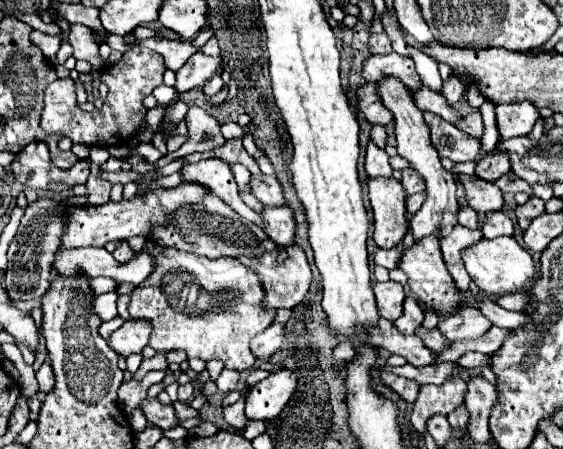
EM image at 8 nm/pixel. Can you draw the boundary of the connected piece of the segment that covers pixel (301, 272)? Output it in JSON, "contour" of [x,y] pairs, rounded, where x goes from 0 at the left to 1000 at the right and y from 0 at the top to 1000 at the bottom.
{"contour":[[[526,543],[519,548],[497,548],[508,561],[508,579],[494,579],[487,561],[469,561],[458,575],[433,575],[423,570],[426,584],[433,584],[440,597],[448,597],[455,606],[455,615],[462,619],[462,633],[469,641],[469,690],[497,690],[497,686],[522,686],[526,677],[533,677],[540,668],[540,659],[547,655],[551,641],[551,624],[554,624],[554,606],[551,592],[544,584],[544,566],[536,561],[536,552],[529,552]]]}

